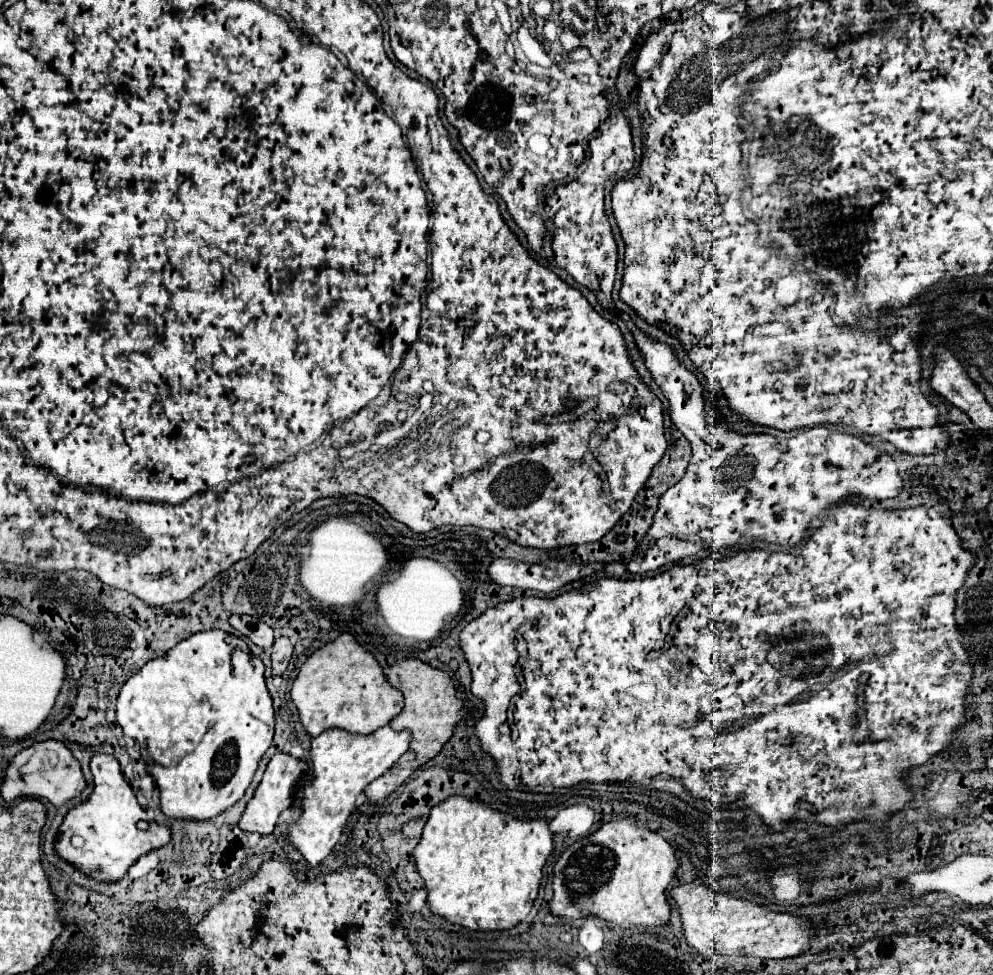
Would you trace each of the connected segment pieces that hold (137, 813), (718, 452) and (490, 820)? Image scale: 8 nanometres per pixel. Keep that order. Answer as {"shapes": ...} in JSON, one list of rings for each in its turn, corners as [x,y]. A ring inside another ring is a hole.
{"shapes":[[[[94,754],[90,770],[94,774],[94,792],[86,802],[66,814],[56,840],[56,852],[82,872],[92,874],[96,880],[116,882],[142,854],[166,846],[172,840],[172,832],[168,826],[158,822],[150,822],[148,830],[138,830],[136,824],[148,816],[138,804],[136,794],[118,768],[118,760],[114,756]]],[[[630,316],[624,320],[634,334],[636,346],[644,354],[646,368],[652,372],[656,384],[670,402],[670,418],[674,426],[692,446],[692,460],[684,478],[662,494],[654,522],[638,546],[640,558],[632,560],[628,566],[618,562],[610,566],[604,564],[606,572],[620,576],[624,572],[644,574],[648,570],[658,570],[664,564],[696,556],[704,550],[704,542],[714,550],[740,546],[742,542],[752,540],[792,548],[806,542],[808,528],[828,508],[860,498],[886,500],[896,496],[902,488],[904,482],[898,468],[886,452],[872,448],[865,439],[844,431],[829,430],[824,426],[803,428],[798,435],[786,440],[786,448],[780,448],[780,441],[769,434],[738,436],[738,432],[730,428],[728,420],[706,412],[704,388],[700,380],[678,360],[676,350],[646,336],[638,330]],[[718,472],[740,474],[738,478],[724,474],[722,484],[722,480],[718,480]]],[[[448,796],[430,810],[430,818],[424,826],[422,840],[416,846],[414,856],[416,868],[428,890],[430,910],[434,914],[470,930],[508,930],[528,916],[538,896],[542,868],[552,850],[554,834],[548,828],[548,820],[524,820],[506,812],[498,812],[480,800]]]]}

